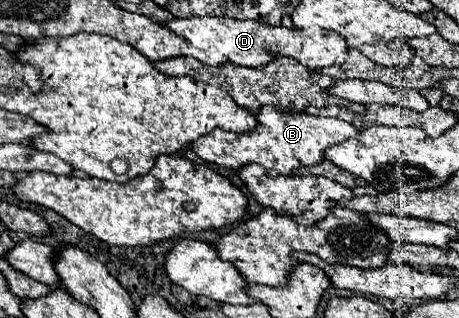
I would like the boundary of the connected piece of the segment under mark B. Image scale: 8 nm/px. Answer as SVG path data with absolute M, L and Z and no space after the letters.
M261 106L257 112L251 112L251 114L257 120L257 126L253 130L235 134L235 132L217 128L211 134L205 134L203 138L193 140L191 150L205 162L211 162L217 166L237 170L249 162L255 162L273 174L289 176L291 170L295 170L297 166L313 166L321 162L323 160L321 154L327 146L333 146L357 134L357 128L353 124L339 118L309 116L305 112L287 114L277 110L275 106Z

